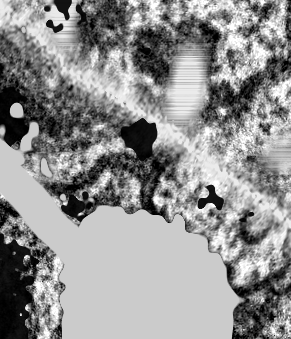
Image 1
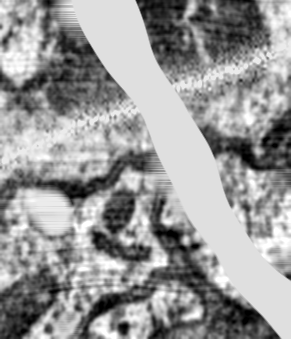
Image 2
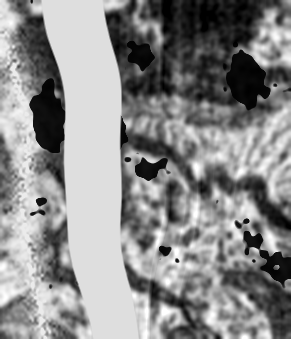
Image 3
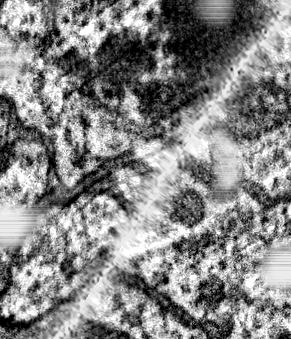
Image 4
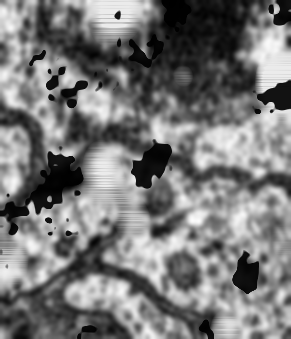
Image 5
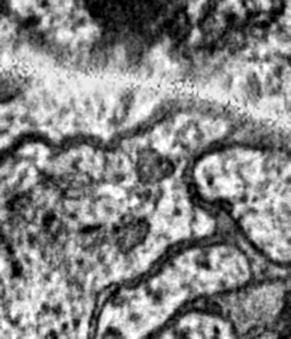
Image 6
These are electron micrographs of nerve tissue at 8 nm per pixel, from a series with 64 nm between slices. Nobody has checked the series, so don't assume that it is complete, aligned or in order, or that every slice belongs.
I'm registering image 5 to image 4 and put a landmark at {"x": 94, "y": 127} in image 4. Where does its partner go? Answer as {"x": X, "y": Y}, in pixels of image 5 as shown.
{"x": 82, "y": 106}

